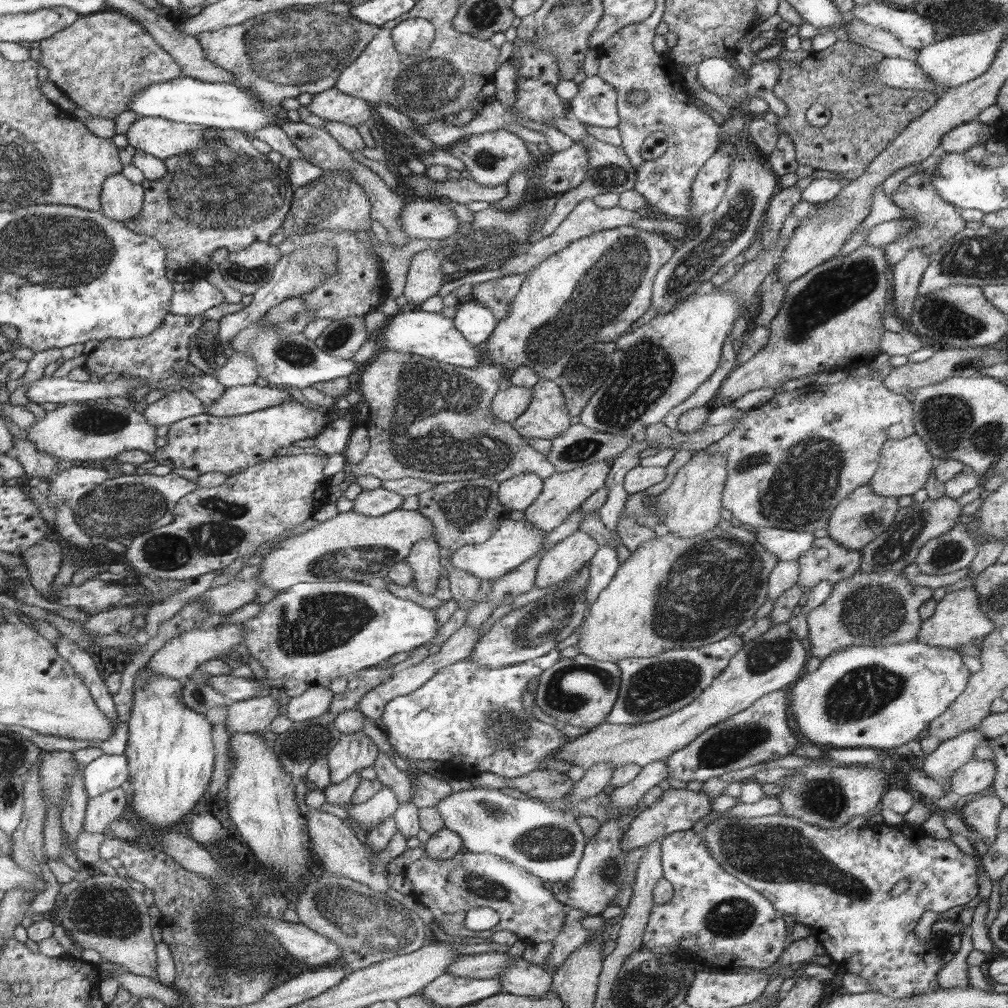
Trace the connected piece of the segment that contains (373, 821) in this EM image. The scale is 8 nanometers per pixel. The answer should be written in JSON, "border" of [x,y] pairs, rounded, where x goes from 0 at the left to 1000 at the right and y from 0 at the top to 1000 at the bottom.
{"border":[[[380,780],[377,786],[369,790],[363,796],[349,799],[345,810],[353,813],[359,825],[366,823],[367,819],[377,817],[381,813],[390,810],[396,801],[391,784],[386,780]]]}

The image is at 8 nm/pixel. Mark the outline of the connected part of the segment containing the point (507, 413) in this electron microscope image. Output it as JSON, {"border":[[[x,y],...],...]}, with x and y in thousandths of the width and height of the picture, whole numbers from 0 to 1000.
{"border":[[[507,382],[504,386],[493,389],[486,409],[494,419],[509,420],[523,407],[528,397],[528,390],[527,384]]]}

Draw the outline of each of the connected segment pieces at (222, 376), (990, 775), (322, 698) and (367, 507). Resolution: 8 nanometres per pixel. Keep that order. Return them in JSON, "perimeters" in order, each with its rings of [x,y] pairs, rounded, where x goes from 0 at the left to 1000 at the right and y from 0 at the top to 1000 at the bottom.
{"perimeters":[[[[225,349],[225,359],[218,365],[216,377],[224,386],[234,383],[248,383],[256,375],[255,361],[247,351]]],[[[963,754],[943,771],[944,791],[970,788],[985,779],[989,760],[986,754]]],[[[311,680],[302,688],[289,691],[286,696],[284,709],[291,716],[300,716],[302,713],[311,713],[320,709],[329,696],[331,688],[323,680]]],[[[381,484],[359,486],[351,496],[349,507],[363,513],[379,513],[397,505],[402,494]]]]}

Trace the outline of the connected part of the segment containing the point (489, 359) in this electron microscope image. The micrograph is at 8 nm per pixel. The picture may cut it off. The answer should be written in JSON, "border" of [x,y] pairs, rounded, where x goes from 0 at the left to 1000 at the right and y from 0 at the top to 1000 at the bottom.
{"border":[[[627,223],[596,228],[585,234],[566,240],[562,246],[545,254],[542,258],[539,258],[536,262],[525,268],[525,270],[522,270],[523,275],[518,281],[515,292],[507,300],[503,314],[495,317],[492,325],[489,327],[488,333],[477,344],[479,355],[481,355],[483,361],[497,364],[503,373],[506,373],[508,369],[518,363],[525,363],[536,376],[549,378],[562,365],[562,359],[563,359],[563,353],[562,351],[563,349],[569,349],[569,347],[573,347],[573,343],[581,343],[581,341],[587,341],[589,339],[610,339],[627,325],[627,320],[630,320],[638,312],[644,309],[645,298],[647,298],[647,278],[651,276],[652,270],[660,264],[660,261],[663,261],[668,256],[670,250],[671,246],[669,243],[657,235],[656,230],[637,229],[631,225],[627,225]]]}

